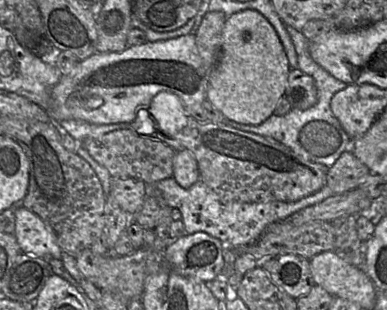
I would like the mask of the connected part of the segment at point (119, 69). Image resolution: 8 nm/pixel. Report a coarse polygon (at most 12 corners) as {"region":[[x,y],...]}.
{"region":[[195,35],[95,53],[52,88],[50,121],[131,123],[168,92],[206,99]]}

